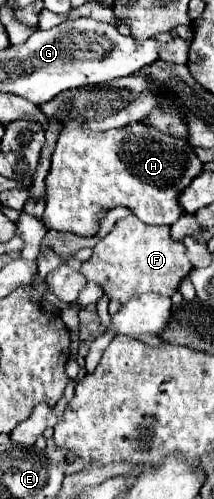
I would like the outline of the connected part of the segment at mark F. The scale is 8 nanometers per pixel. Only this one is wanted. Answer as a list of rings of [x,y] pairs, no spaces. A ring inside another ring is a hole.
[[[135,216],[117,220],[113,230],[95,244],[91,258],[81,266],[81,274],[89,282],[97,282],[109,298],[121,304],[145,292],[173,296],[191,270],[193,266],[187,260],[185,246],[171,238],[169,226],[147,225]]]

